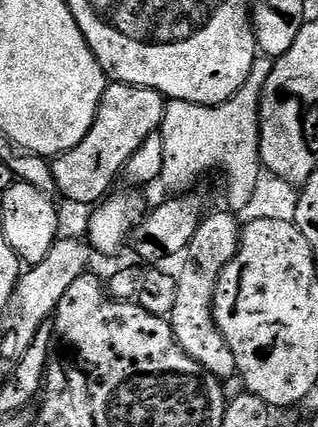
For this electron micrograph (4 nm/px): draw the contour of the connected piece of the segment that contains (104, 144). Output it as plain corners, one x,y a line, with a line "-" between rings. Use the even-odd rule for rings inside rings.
109,83
98,102
96,117
86,138
51,161
56,192
76,204
99,205
113,191
112,183
121,179
138,146
142,146
150,134
159,132
164,120
165,103
165,97
149,88

